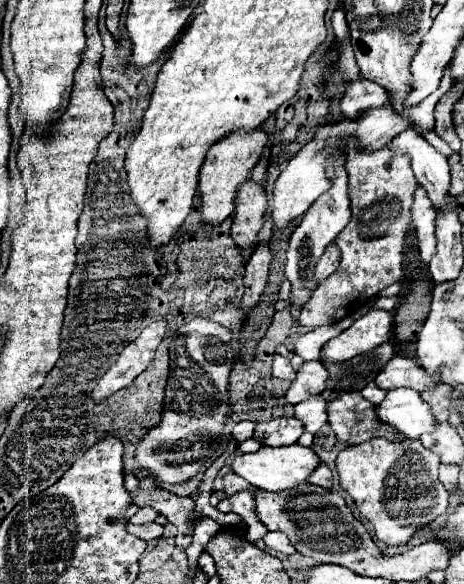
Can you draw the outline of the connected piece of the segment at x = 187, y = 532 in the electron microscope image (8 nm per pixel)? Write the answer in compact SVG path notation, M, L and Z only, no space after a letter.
M138 488L132 494L132 504L136 504L138 508L150 506L150 508L156 508L160 514L164 514L178 528L176 546L180 550L186 550L192 544L192 530L194 530L196 520L188 522L190 514L194 510L194 502L190 498L180 498L162 488L156 488L152 492Z

